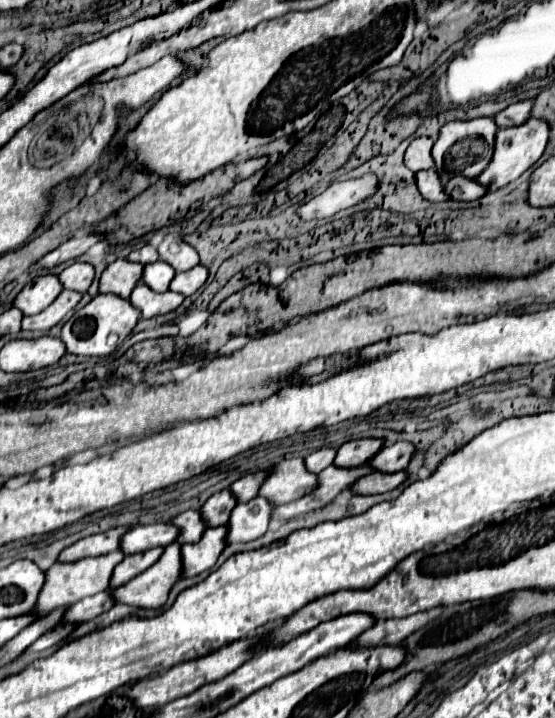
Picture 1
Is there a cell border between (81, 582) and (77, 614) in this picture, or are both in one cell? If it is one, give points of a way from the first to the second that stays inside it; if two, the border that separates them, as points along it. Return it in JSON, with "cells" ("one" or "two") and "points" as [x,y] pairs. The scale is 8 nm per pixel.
{"cells":"two","points":[[67,607],[72,607],[74,604],[77,604],[80,600],[86,599],[90,596],[95,596],[100,592],[108,592]]}

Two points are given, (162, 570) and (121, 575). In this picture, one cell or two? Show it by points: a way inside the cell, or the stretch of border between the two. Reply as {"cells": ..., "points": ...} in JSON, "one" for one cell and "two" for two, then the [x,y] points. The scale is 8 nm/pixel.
{"cells":"two","points":[[109,589],[119,588],[148,570],[148,568],[151,568],[164,553],[164,547]]}

